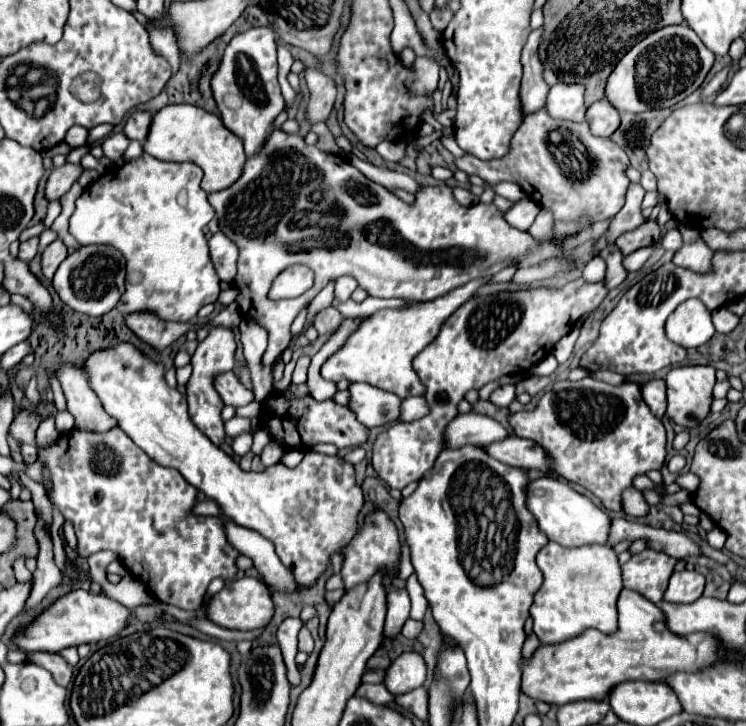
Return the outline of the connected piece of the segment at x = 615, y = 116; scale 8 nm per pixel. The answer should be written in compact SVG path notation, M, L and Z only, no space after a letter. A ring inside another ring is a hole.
M601 99L587 109L587 123L595 135L611 137L613 131L619 129L621 117L619 117L619 111L611 107L607 99Z

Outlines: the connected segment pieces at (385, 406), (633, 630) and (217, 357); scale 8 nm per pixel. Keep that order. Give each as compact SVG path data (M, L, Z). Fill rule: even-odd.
M351 383L349 393L349 409L365 427L371 429L379 425L393 425L399 421L401 399L397 395L391 395L367 383Z
M623 589L623 595L617 601L617 609L619 609L619 629L613 635L603 635L601 631L585 631L583 635L579 635L579 639L571 639L569 643L559 643L557 647L547 647L541 645L533 657L529 661L523 661L523 681L521 681L521 689L523 693L527 693L529 697L533 697L535 701L545 701L545 703L555 703L555 705L565 705L565 703L573 703L573 701L601 701L605 697L609 697L609 693L613 691L613 687L617 687L619 683L625 681L665 681L667 677L671 677L673 673L679 671L701 671L703 667L709 665L717 665L721 661L727 661L729 649L723 647L723 643L719 643L719 637L715 633L691 633L691 635L677 635L667 627L667 617L663 613L663 609L655 603L651 603L649 599L643 599L643 595L631 591L631 589Z
M213 327L209 331L209 337L203 339L197 347L197 351L191 357L191 365L193 365L193 375L187 383L187 403L189 403L189 417L193 421L195 427L199 427L199 431L203 435L207 435L211 439L213 445L221 447L225 441L225 421L221 417L223 411L223 399L219 397L219 393L215 391L215 377L221 373L227 373L233 369L235 365L235 339L233 339L233 331L225 329L225 327Z

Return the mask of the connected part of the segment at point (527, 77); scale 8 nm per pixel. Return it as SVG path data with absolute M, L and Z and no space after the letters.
M543 27L535 29L529 35L529 41L523 49L523 83L521 83L521 99L523 99L523 115L537 111L545 105L549 95L549 85L543 77L543 63L539 59L539 43L541 43Z

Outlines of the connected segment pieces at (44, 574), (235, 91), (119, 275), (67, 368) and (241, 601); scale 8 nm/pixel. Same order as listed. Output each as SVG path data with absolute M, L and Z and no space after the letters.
M37 521L35 535L39 539L41 549L39 549L39 559L37 559L37 571L33 573L33 587L25 603L25 611L33 611L43 601L43 597L49 593L49 589L61 583L61 571L57 569L53 561L53 545L51 545L49 535L41 527L41 521Z
M259 27L239 33L225 47L223 59L211 77L211 93L221 111L227 129L243 137L247 157L251 157L273 129L273 119L285 109L285 101L277 83L277 43L271 27Z
M87 245L71 253L57 269L53 287L61 301L77 313L101 317L109 313L125 293L125 257L111 245Z
M57 363L55 369L77 429L107 431L117 425L115 419L105 413L99 397L93 393L87 377L79 367L75 367L75 363Z
M251 577L225 583L225 587L209 599L209 607L207 607L207 617L213 623L227 627L227 629L241 629L241 631L267 627L269 621L273 619L273 613L275 613L275 605L273 605L269 587L263 585L263 581L251 579Z

